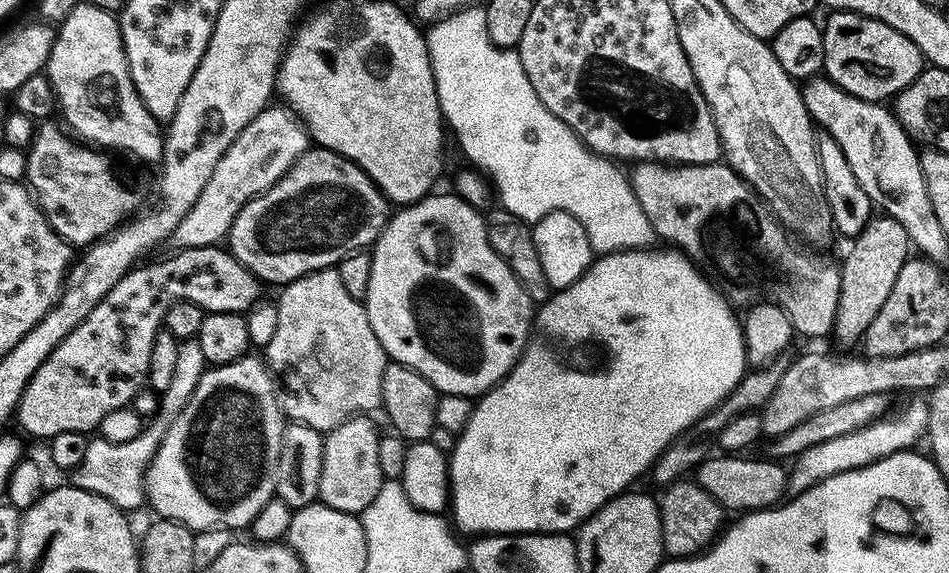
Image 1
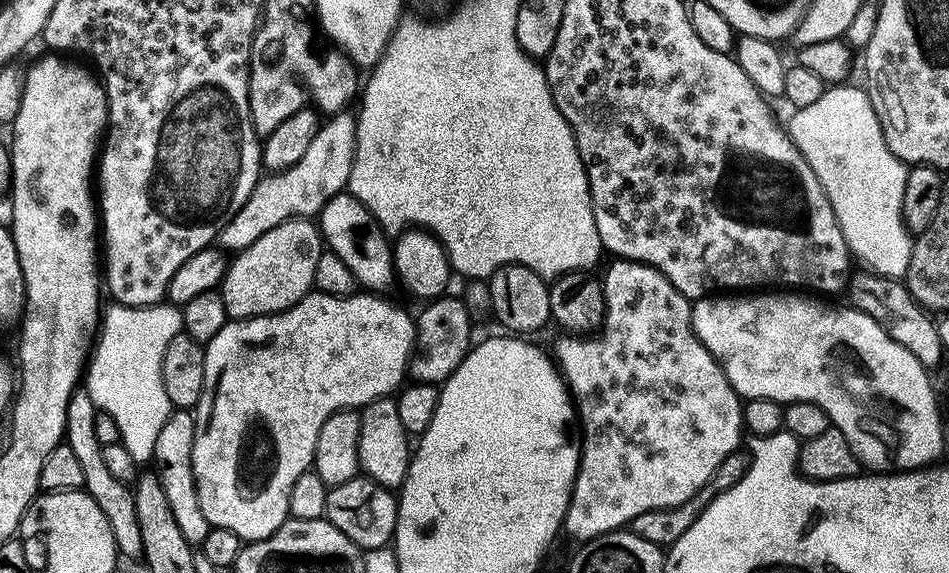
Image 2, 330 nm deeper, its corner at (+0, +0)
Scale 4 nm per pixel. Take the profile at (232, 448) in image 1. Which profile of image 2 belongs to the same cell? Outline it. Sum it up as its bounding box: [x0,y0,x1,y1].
[194,294,416,542]

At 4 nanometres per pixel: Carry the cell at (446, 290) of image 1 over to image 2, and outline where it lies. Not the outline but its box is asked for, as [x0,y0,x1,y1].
[318,194,397,294]

